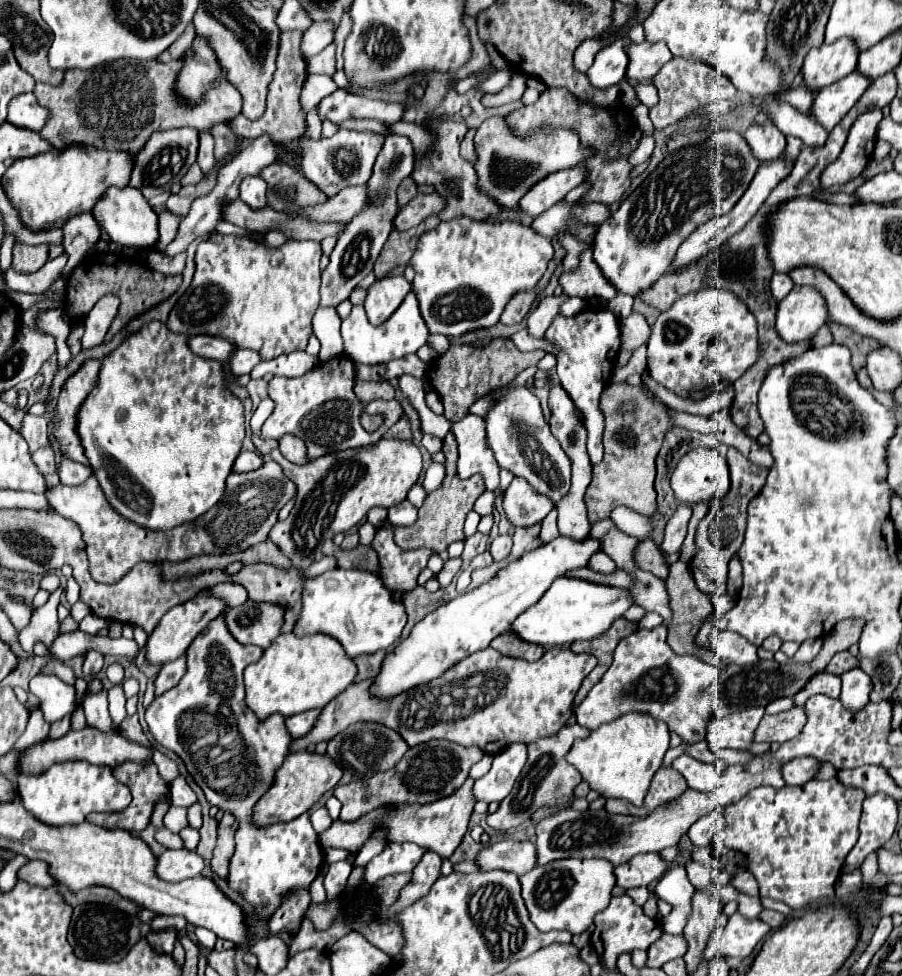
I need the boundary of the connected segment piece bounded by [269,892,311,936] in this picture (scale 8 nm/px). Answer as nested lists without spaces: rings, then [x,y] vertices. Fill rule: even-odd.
[[[297,892],[297,896],[289,896],[287,900],[283,900],[275,916],[269,920],[269,932],[277,934],[281,930],[287,930],[289,934],[295,936],[299,932],[299,924],[309,904],[311,904],[311,896],[307,892]]]

